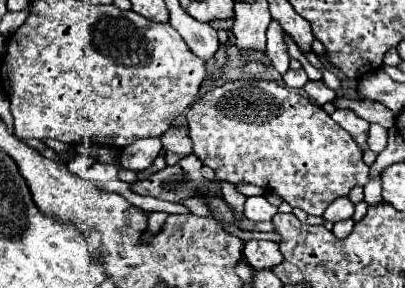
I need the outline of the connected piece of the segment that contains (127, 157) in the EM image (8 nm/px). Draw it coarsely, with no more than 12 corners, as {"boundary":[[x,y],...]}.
{"boundary":[[144,138],[126,146],[120,164],[146,170],[162,148],[160,138]]}

